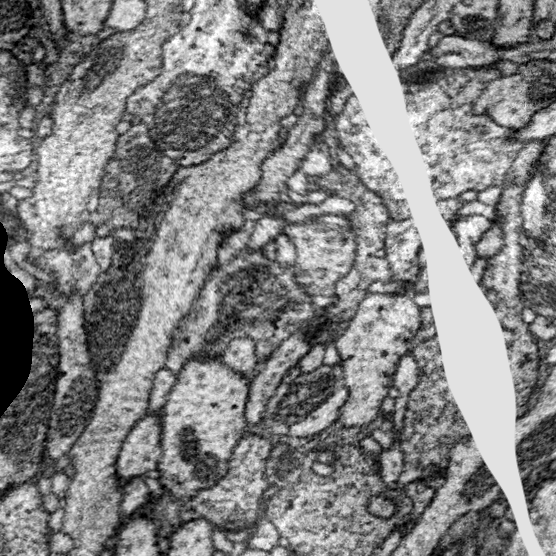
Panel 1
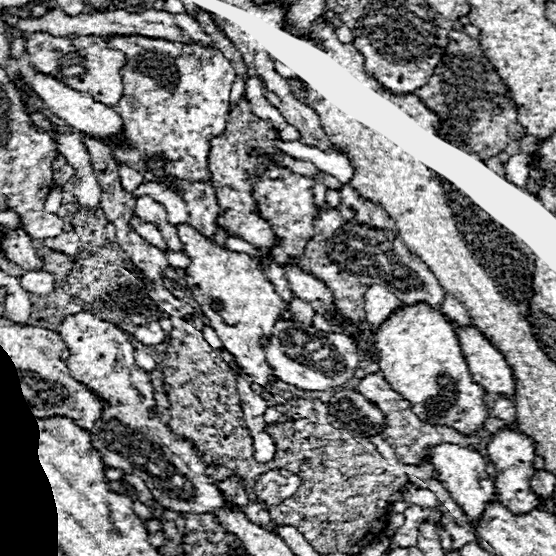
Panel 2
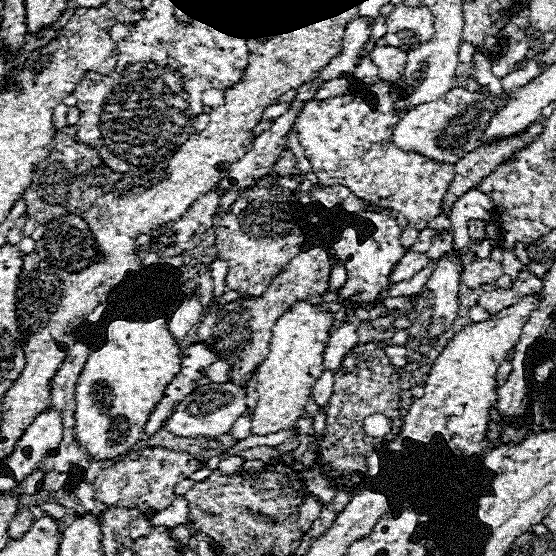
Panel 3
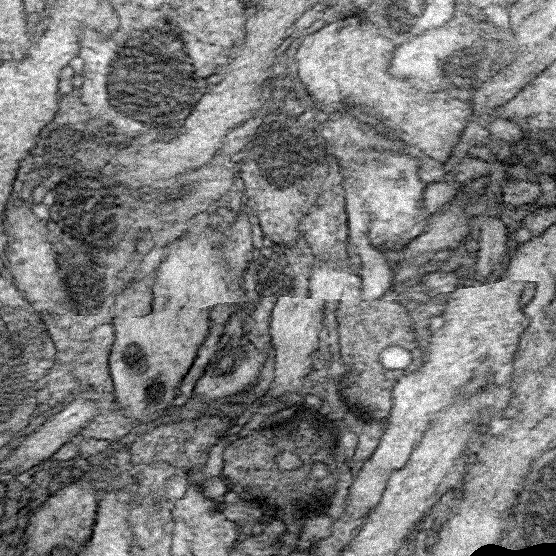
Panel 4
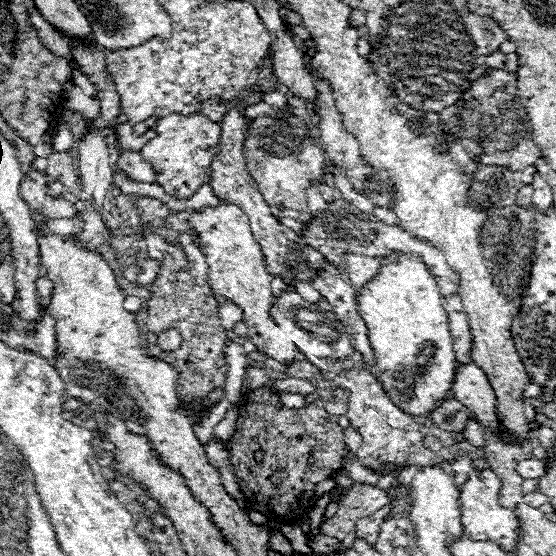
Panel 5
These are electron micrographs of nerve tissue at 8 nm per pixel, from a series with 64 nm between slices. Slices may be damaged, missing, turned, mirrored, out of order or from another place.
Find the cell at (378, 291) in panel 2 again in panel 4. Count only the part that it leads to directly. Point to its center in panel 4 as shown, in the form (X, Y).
(238, 248)

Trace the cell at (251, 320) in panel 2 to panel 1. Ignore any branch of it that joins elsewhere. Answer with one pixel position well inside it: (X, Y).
(370, 347)

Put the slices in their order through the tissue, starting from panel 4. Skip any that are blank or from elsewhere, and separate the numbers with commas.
4, 3, 5, 1, 2

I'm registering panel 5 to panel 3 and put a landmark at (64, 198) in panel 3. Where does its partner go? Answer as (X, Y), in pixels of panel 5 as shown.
(496, 143)

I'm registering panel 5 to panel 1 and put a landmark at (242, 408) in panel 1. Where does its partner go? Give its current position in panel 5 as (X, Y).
(370, 326)

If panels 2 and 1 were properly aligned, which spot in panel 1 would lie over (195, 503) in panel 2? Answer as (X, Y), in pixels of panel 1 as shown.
(466, 502)

